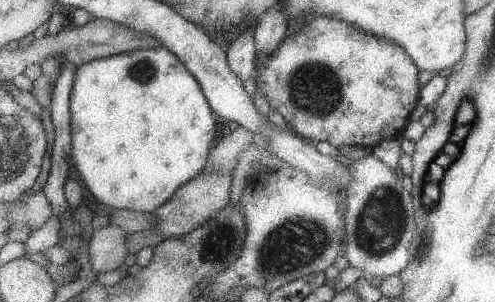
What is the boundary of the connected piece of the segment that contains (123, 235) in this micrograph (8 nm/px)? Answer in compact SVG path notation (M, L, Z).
M107 223L102 229L94 230L90 240L89 262L96 276L116 270L123 263L128 251L127 234L124 228Z

